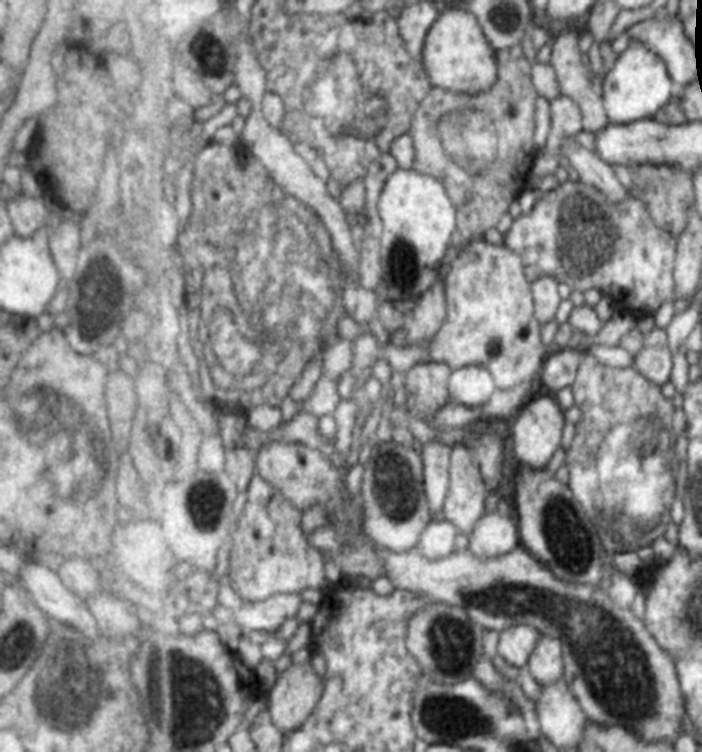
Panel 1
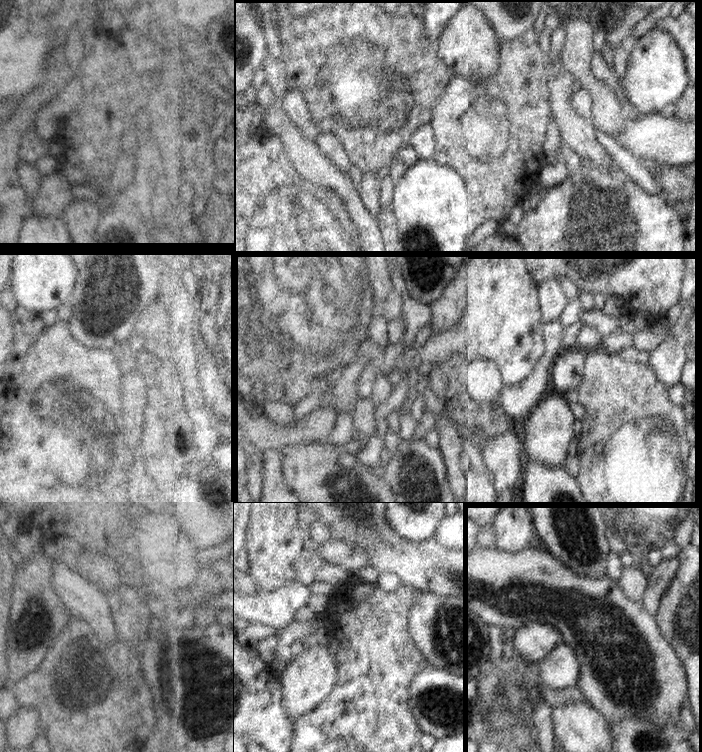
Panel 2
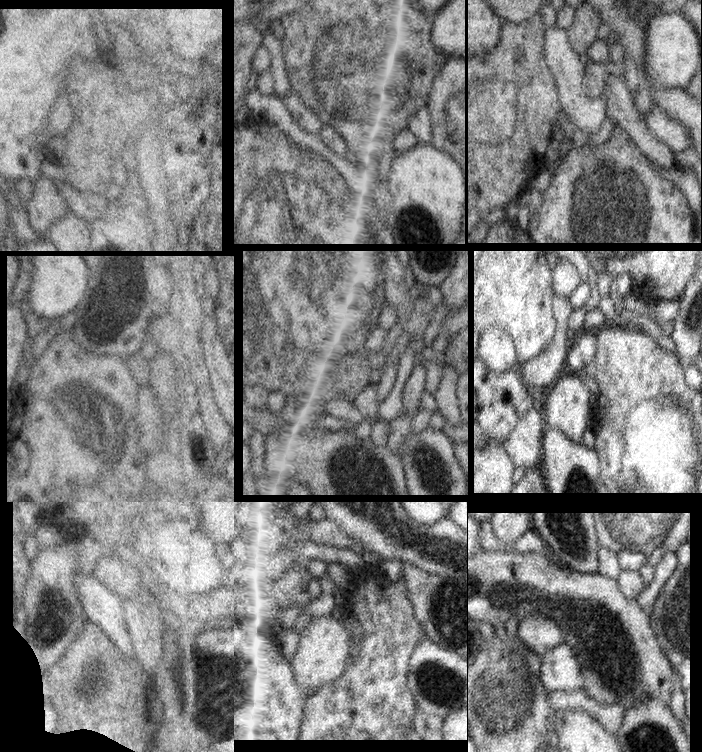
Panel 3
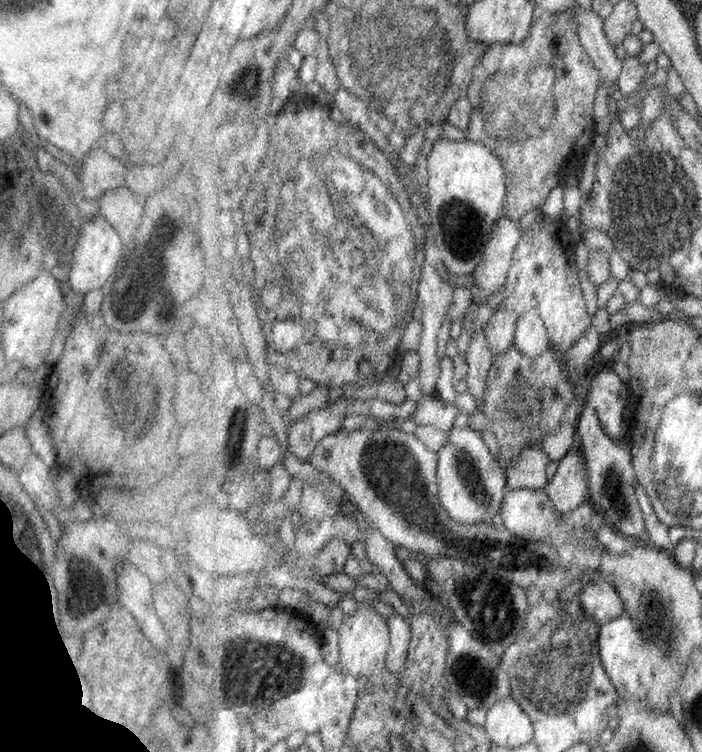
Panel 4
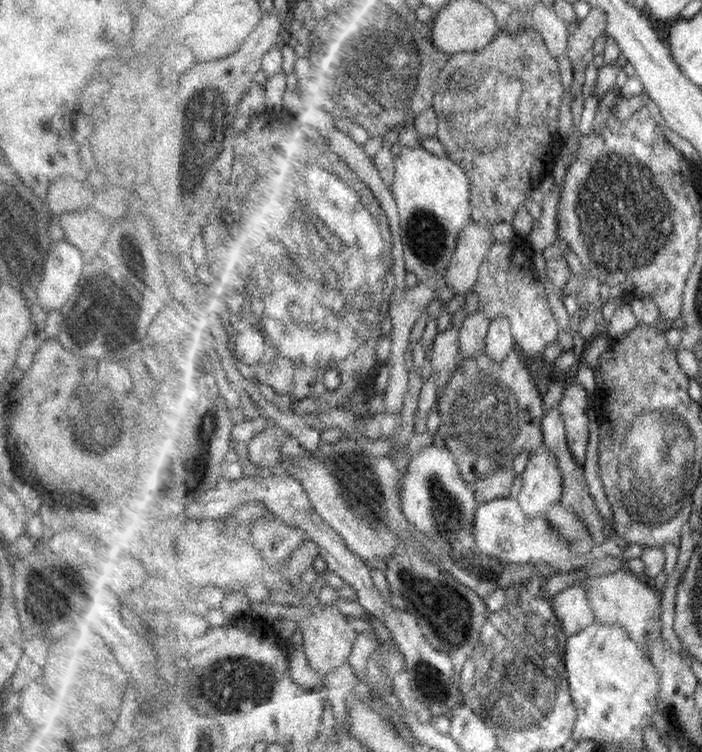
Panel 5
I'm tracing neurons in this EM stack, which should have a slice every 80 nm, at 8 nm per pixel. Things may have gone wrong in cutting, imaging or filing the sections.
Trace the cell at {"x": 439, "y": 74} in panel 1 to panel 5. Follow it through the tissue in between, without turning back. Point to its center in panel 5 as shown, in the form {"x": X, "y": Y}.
{"x": 466, "y": 26}

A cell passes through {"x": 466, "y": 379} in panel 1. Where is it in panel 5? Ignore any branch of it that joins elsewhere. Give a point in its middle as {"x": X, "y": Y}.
{"x": 499, "y": 344}

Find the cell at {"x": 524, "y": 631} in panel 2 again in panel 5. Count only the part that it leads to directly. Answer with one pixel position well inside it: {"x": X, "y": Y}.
{"x": 571, "y": 607}

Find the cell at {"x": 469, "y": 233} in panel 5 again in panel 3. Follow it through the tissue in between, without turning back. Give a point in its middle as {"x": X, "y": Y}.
{"x": 459, "y": 285}

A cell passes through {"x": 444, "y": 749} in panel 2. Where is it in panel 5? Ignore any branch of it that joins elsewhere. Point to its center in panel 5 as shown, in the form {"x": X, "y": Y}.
{"x": 475, "y": 738}

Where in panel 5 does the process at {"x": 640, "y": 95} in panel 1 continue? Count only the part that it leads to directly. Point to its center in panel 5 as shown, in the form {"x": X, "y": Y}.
{"x": 697, "y": 44}

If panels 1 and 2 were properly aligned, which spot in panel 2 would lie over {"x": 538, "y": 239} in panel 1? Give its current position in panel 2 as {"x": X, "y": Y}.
{"x": 547, "y": 234}

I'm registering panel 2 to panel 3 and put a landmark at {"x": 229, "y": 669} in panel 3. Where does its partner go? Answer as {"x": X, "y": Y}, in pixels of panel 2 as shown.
{"x": 216, "y": 666}

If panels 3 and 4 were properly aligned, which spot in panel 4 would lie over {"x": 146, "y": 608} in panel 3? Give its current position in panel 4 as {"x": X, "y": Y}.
{"x": 173, "y": 589}

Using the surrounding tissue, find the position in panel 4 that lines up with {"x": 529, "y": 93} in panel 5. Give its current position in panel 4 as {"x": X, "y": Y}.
{"x": 564, "y": 79}

